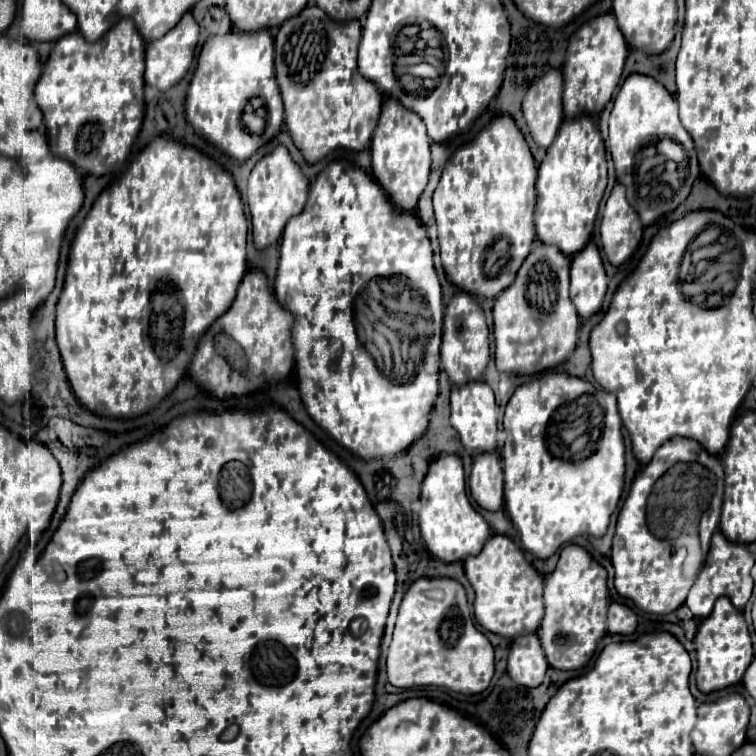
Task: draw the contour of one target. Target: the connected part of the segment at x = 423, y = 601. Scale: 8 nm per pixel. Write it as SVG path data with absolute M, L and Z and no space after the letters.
M417 579L401 601L387 653L389 683L395 687L437 685L467 695L481 693L493 677L493 645L471 621L467 593L459 581L441 579L439 587L433 587L437 587L437 579Z

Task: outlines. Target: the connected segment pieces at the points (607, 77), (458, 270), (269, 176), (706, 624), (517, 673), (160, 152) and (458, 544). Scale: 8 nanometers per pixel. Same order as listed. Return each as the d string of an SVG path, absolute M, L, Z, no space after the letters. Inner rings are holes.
M603 13L591 19L589 23L585 23L585 27L581 27L575 33L575 39L569 41L567 57L563 65L565 117L577 117L581 113L601 113L603 111L607 101L613 97L615 87L619 85L627 53L629 53L629 47L611 13Z
M511 115L491 119L473 141L457 149L447 161L433 193L433 207L441 263L447 279L461 291L479 297L497 297L513 283L535 239L535 179L537 161ZM495 239L507 239L507 243L511 243L511 263L503 263L503 267L479 263L483 251L487 251ZM459 259L475 259L475 263L459 263Z
M277 145L271 153L267 153L265 157L261 157L255 163L255 167L251 169L251 175L249 175L247 203L249 203L251 223L253 223L253 241L255 241L257 249L267 247L281 237L285 223L293 215L301 213L301 209L307 201L307 189L309 189L309 181L303 175L301 167L293 161L293 157L285 145Z
M729 599L715 601L715 611L711 611L711 615L701 621L693 643L697 653L697 687L703 693L739 683L747 665L753 659L751 635L745 617L741 611L735 611L735 607L731 607Z
M537 633L519 635L511 643L507 673L509 677L525 687L537 687L543 681L549 663L541 649Z
M157 135L127 167L127 171L115 181L109 189L105 189L93 203L91 211L87 213L85 221L79 225L71 249L69 249L69 263L65 273L63 291L57 303L57 345L61 351L63 367L67 373L67 379L77 395L77 399L95 415L101 417L137 417L153 409L167 393L173 391L181 375L185 373L193 351L197 347L199 337L223 315L229 305L235 299L235 291L243 275L247 273L247 253L245 253L245 241L247 241L247 219L243 213L243 201L237 193L235 181L231 173L227 173L217 161L209 159L201 151L183 145L167 135Z
M443 453L429 463L427 475L421 485L421 511L419 511L421 537L427 549L441 561L463 561L467 555L477 555L489 539L491 529L487 521L473 509L465 491L465 473L459 455Z

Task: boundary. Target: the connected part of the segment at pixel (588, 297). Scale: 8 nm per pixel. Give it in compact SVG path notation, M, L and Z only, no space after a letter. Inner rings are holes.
M593 241L571 260L571 299L581 317L591 317L603 305L607 291L607 273Z

